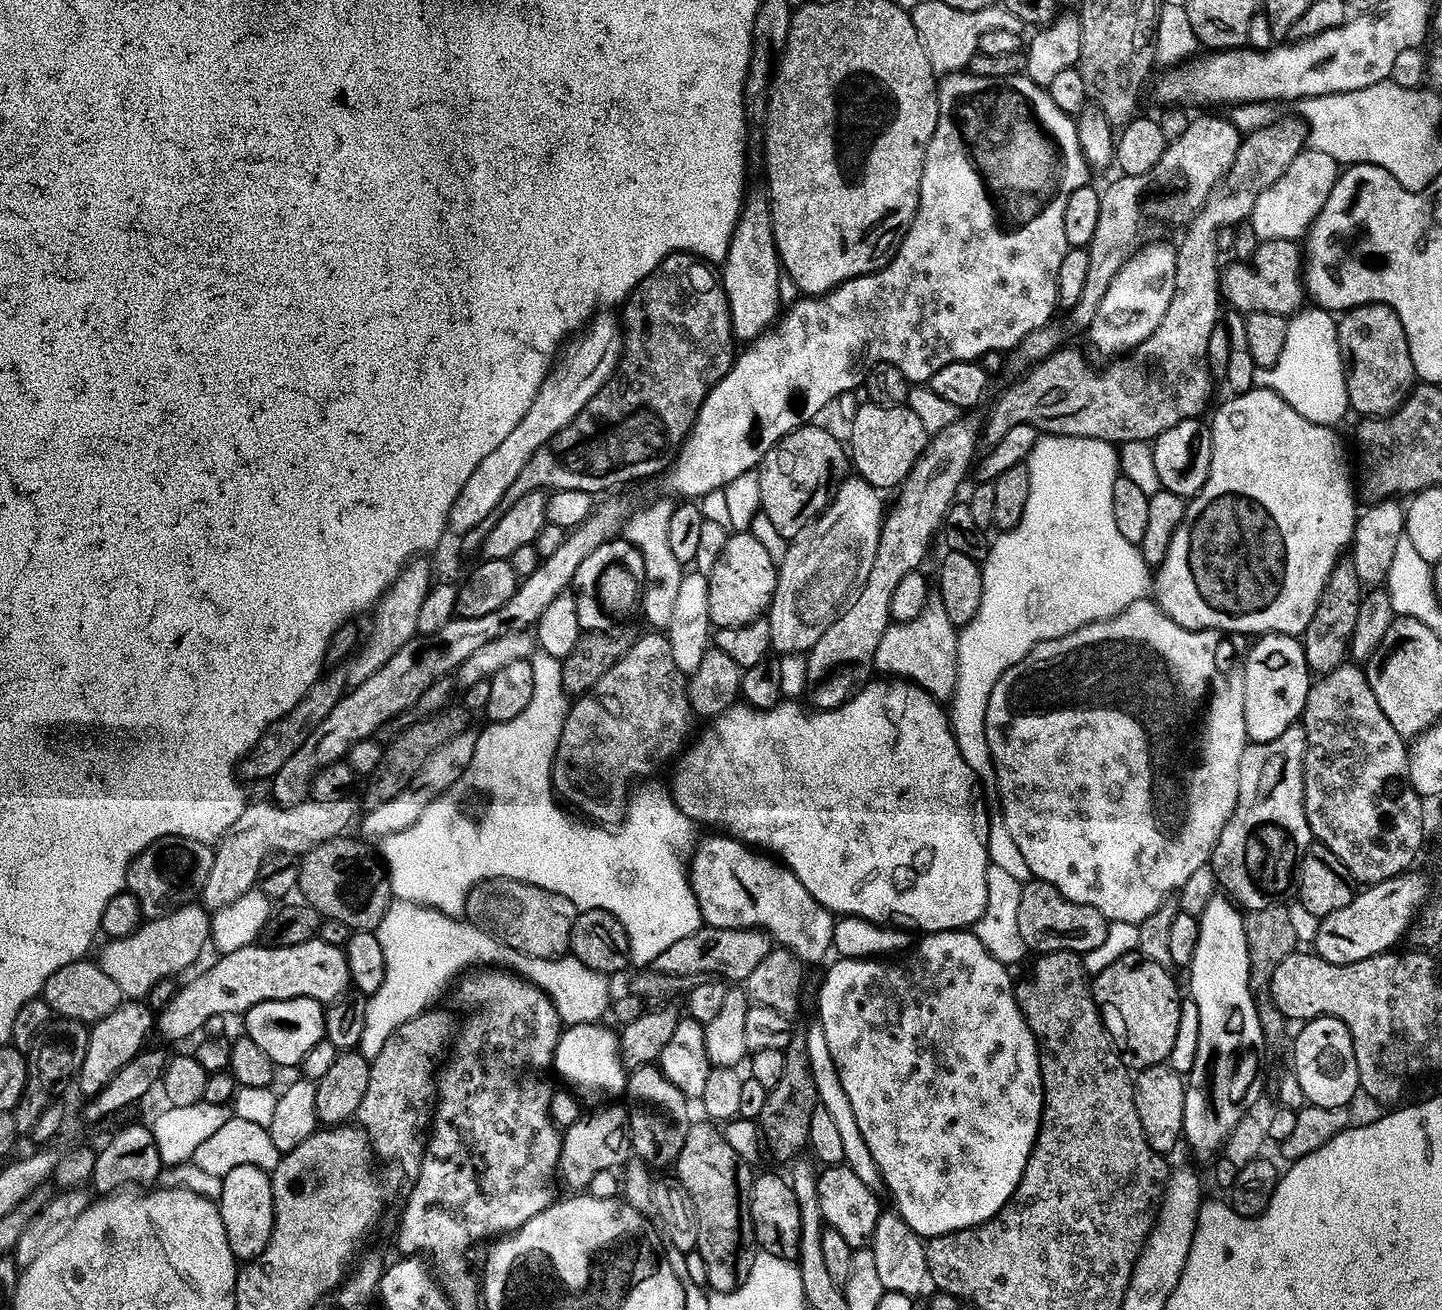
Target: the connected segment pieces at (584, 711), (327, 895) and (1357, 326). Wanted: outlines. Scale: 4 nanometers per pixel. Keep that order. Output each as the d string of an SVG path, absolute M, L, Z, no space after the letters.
M648 630L645 636L637 635L624 657L614 662L614 666L610 666L602 678L598 678L591 692L581 695L577 700L580 701L577 704L575 701L569 707L568 716L564 719L556 747L556 760L552 763L552 787L581 812L581 817L601 826L616 826L628 810L628 784L635 785L645 778L655 777L652 775L663 764L671 765L689 743L688 731L692 728L694 713L688 701L686 673L674 662L667 635Z
M352 834L335 836L318 846L314 846L314 850L303 853L302 859L298 864L298 892L304 895L301 896L303 903L313 907L323 919L342 922L342 926L357 932L375 932L378 925L382 922L386 910L394 902L392 887L388 881L388 874L381 857L379 855L372 856L371 850L368 849L370 847L369 841L353 836Z
M1363 304L1339 317L1336 337L1344 359L1348 406L1361 417L1386 417L1400 407L1417 379L1410 362L1406 330L1398 314L1385 304Z

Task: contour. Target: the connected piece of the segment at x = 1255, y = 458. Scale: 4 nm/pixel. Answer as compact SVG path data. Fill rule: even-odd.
M1254 386L1248 392L1242 392L1233 395L1232 400L1228 400L1210 419L1210 427L1212 430L1212 457L1210 458L1210 474L1206 478L1206 482L1202 486L1202 490L1198 490L1196 495L1187 501L1184 517L1178 526L1178 530L1174 530L1174 538L1170 538L1170 546L1166 550L1166 558L1162 558L1162 562L1158 565L1154 572L1154 599L1156 604L1165 612L1174 622L1178 622L1178 626L1189 628L1197 632L1198 630L1206 630L1207 628L1217 628L1220 632L1238 632L1241 634L1267 634L1270 632L1281 632L1287 636L1299 637L1306 630L1306 626L1310 622L1310 618L1314 614L1314 610L1318 606L1318 598L1322 594L1322 586L1326 586L1326 578L1330 578L1330 570L1335 566L1337 560L1340 559L1342 553L1352 543L1352 532L1356 529L1356 517L1358 515L1358 496L1354 491L1354 480L1348 477L1348 468L1344 465L1344 448L1340 445L1340 440L1336 437L1337 429L1327 424L1315 424L1306 418L1302 418L1302 414L1298 414L1298 410L1294 410L1294 406L1290 406L1284 399L1272 391L1270 388L1261 388Z

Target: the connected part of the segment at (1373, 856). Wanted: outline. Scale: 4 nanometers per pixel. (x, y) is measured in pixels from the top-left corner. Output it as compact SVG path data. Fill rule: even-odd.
M1345 662L1338 665L1330 673L1317 675L1308 685L1302 723L1306 730L1304 809L1313 837L1330 850L1334 850L1334 854L1338 854L1338 858L1342 858L1342 866L1346 866L1346 870L1357 885L1371 886L1383 880L1401 876L1403 872L1409 871L1415 865L1412 863L1415 862L1416 855L1419 854L1420 847L1424 844L1425 801L1420 793L1414 790L1414 786L1408 777L1409 745L1406 743L1405 737L1400 736L1398 730L1394 730L1394 726L1390 726L1390 718L1386 718L1386 714L1382 714L1382 706L1378 706L1378 698L1374 698L1374 690L1370 690L1367 671L1359 663Z

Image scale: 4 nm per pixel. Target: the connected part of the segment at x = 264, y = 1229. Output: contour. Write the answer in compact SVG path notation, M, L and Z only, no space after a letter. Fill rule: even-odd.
M234 1166L220 1181L218 1207L222 1226L226 1226L226 1238L237 1261L256 1259L266 1250L270 1234L274 1230L274 1194L272 1177L258 1166Z

